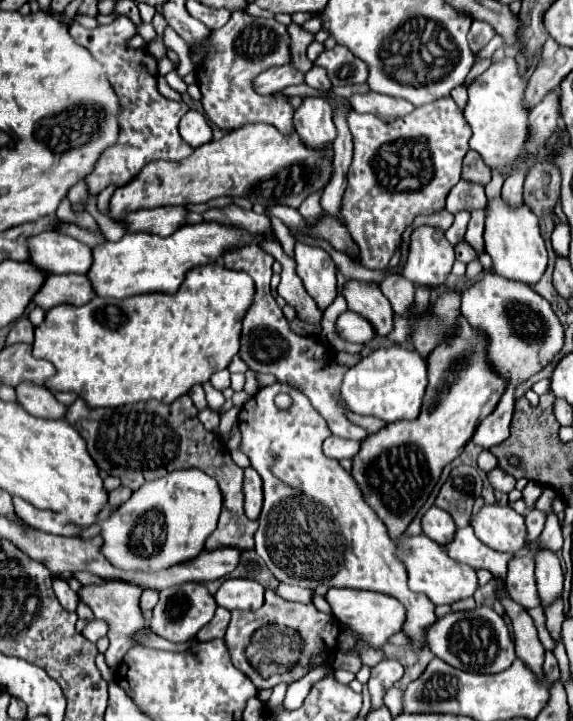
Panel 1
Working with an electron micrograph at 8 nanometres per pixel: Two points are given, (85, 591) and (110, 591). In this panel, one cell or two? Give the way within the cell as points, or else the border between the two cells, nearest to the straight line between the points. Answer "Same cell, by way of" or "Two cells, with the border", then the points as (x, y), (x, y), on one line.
Same cell, by way of (97, 592)

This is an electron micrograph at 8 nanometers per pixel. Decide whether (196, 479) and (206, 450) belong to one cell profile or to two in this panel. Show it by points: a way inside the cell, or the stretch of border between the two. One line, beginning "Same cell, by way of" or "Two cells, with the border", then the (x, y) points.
Two cells, with the border (142, 486), (142, 484), (163, 478), (170, 474), (170, 472), (190, 468), (202, 470), (202, 472), (216, 480), (223, 496), (222, 511), (214, 531)

